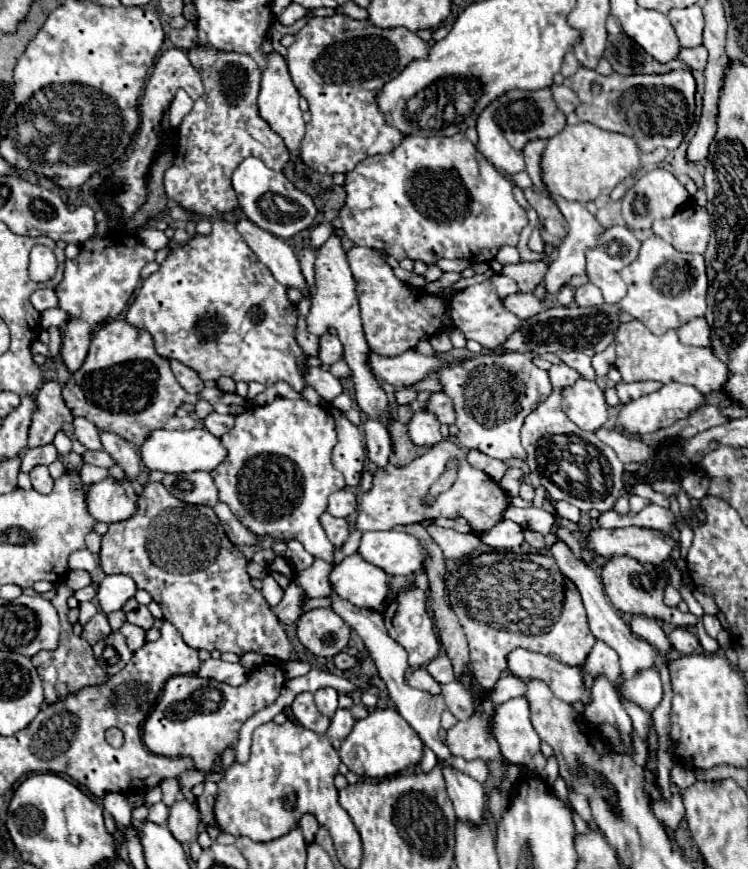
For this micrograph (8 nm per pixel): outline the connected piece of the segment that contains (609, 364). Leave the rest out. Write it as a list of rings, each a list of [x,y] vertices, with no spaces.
[[[614,344],[608,346],[604,352],[600,352],[600,354],[596,354],[596,356],[592,358],[592,366],[594,366],[594,370],[596,370],[598,376],[606,376],[606,374],[614,368],[614,362],[616,362]]]

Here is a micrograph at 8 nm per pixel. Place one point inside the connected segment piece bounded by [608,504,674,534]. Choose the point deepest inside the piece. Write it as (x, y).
(653, 516)

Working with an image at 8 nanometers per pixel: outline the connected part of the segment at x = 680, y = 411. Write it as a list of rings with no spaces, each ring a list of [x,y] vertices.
[[[672,382],[672,384],[666,384],[648,396],[642,396],[638,400],[624,404],[620,414],[618,414],[618,424],[624,428],[626,434],[648,434],[648,432],[656,432],[660,428],[668,428],[682,418],[688,418],[700,406],[704,406],[704,394],[702,392],[698,392],[690,384]]]

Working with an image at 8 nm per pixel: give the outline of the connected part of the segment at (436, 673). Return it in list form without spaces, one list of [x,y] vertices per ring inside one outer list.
[[[446,654],[436,656],[426,668],[428,668],[428,672],[432,674],[432,678],[434,678],[436,682],[440,682],[440,684],[448,684],[448,682],[452,682],[452,680],[456,678],[456,676],[454,676],[454,670],[452,670],[452,664],[450,664],[450,660],[448,660]]]

